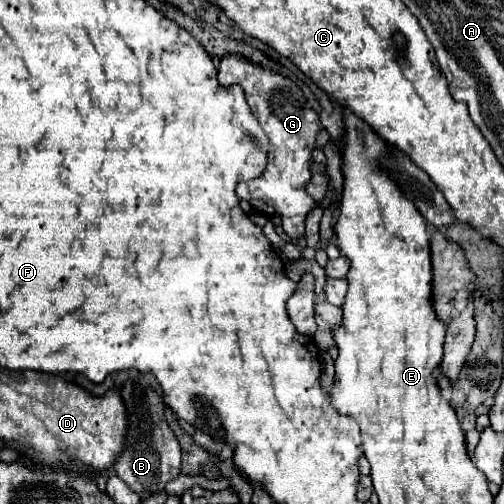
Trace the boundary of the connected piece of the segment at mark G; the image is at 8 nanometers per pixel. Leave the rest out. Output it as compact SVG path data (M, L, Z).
M236 55L222 57L218 69L218 81L224 85L242 87L252 113L260 121L270 141L266 171L258 179L240 183L236 187L236 195L252 203L264 215L270 217L278 215L282 219L284 233L290 235L292 239L300 239L304 235L304 221L308 213L318 207L316 201L306 193L306 185L310 179L308 163L312 159L316 135L322 129L318 115L306 107L306 99L300 87L296 87L290 79L266 71L260 65L246 61L244 57L236 57Z

